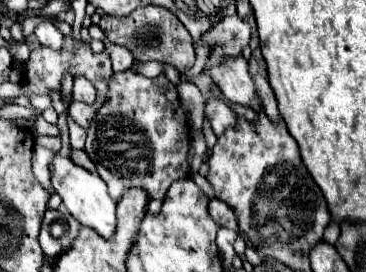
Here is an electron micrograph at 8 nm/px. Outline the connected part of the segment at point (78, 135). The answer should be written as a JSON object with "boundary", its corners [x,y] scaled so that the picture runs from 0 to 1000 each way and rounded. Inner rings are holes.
{"boundary":[[[186,438],[186,460],[191,460],[191,533],[202,555],[219,555],[230,548],[230,511],[235,511],[235,482],[208,460],[197,438]]]}

